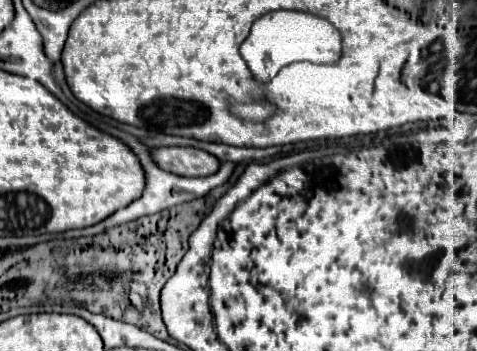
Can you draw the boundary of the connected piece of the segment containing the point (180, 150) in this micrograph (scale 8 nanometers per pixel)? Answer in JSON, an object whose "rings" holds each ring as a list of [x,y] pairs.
{"rings":[[[157,147],[151,149],[151,159],[157,167],[181,177],[205,177],[221,165],[217,157],[193,147]]]}

